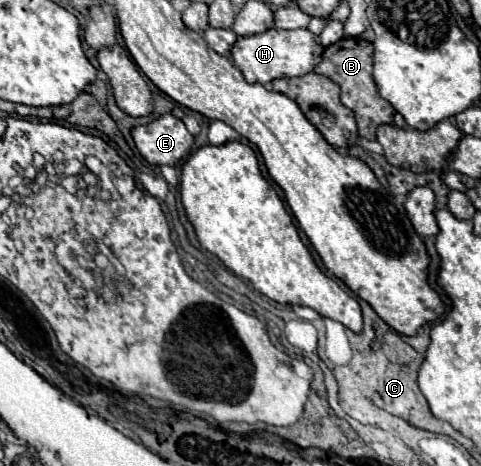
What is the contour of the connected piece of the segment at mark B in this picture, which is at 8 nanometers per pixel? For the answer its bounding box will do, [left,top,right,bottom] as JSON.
[314,36,394,140]

